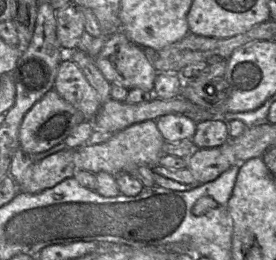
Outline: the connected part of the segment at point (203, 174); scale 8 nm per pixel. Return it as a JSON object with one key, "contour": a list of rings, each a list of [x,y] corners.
{"contour":[[[219,147],[201,148],[187,158],[187,169],[200,184],[214,181],[221,174],[235,165]]]}

